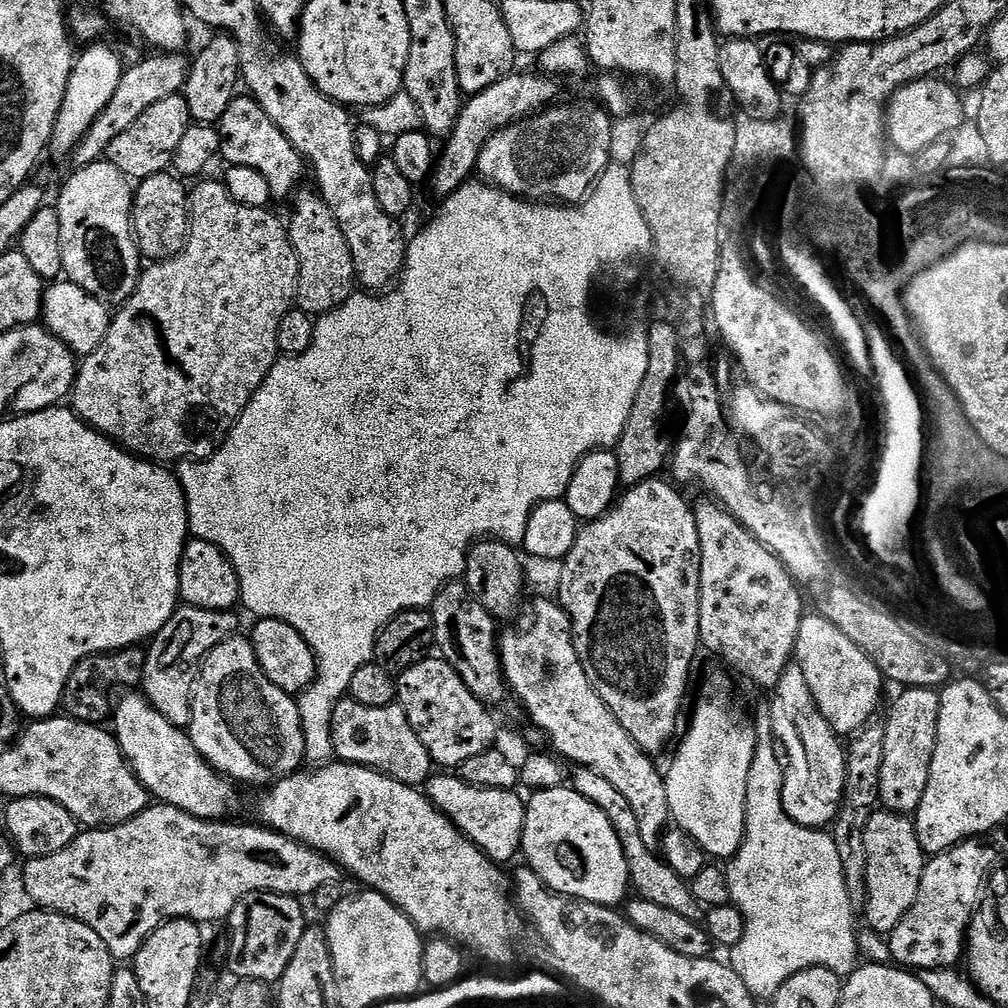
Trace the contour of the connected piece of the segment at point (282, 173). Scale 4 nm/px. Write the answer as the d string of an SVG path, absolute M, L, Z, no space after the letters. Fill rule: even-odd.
M240 94L226 106L226 114L222 114L218 125L220 134L220 156L228 166L250 166L250 170L258 170L266 182L270 182L270 190L277 201L287 201L301 187L300 179L306 176L306 161L294 150L290 138L266 118L266 110L258 106L251 95Z

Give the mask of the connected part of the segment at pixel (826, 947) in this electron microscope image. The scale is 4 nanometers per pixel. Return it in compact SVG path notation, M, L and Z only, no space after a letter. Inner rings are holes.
M761 735L750 766L750 778L746 786L746 822L744 823L744 841L736 855L727 865L728 885L732 903L746 902L740 913L744 920L766 924L766 930L750 926L750 932L744 932L742 942L730 949L730 967L746 982L753 996L757 998L775 997L776 992L794 974L807 968L829 968L841 978L847 978L858 967L858 928L852 925L854 913L852 903L846 894L846 882L842 870L842 858L838 858L838 846L835 835L819 828L807 828L794 822L786 814L784 802L784 768L780 765L780 756L776 753L777 741L771 735ZM760 944L774 946L760 950Z

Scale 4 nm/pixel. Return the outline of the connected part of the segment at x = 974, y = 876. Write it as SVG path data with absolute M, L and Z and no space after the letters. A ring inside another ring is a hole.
M970 839L947 848L925 863L914 906L910 906L906 918L902 918L887 937L892 960L899 967L905 970L955 969L959 960L961 963L966 952L968 928L986 888L986 881L980 876L981 855L982 848L972 848Z

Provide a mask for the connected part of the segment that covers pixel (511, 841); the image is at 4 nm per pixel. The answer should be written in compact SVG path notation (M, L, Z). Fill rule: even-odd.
M439 774L433 775L426 785L426 795L469 840L481 848L491 860L505 862L512 855L521 851L522 845L520 839L524 833L524 810L525 801L516 797L515 791L503 792L493 788L476 788L472 784L466 784L456 774Z

